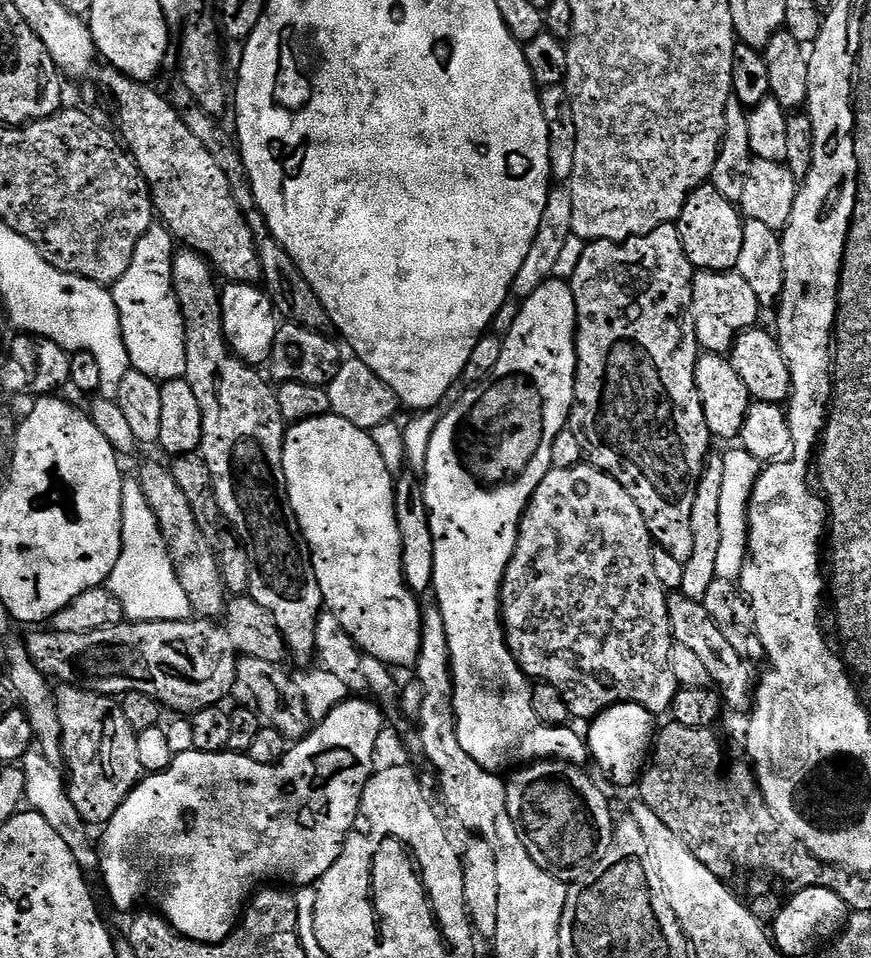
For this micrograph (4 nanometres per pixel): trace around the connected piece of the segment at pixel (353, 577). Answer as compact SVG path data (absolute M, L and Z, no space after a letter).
M331 414L298 422L284 433L282 466L290 506L308 543L324 608L332 612L338 622L342 622L346 634L350 634L361 653L397 669L411 669L420 656L422 604L416 601L419 600L417 593L404 580L402 538L396 521L394 473L386 468L382 454L372 440L371 431Z

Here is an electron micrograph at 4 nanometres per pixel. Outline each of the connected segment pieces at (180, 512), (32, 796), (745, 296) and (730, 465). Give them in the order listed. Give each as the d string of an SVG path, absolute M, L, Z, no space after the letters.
M156 462L146 463L138 473L147 504L158 518L159 528L168 543L172 562L176 567L179 582L190 600L193 613L201 619L219 619L227 609L228 592L221 578L220 564L211 541L205 538L194 521L194 512L174 480L171 471Z
M33 748L24 755L20 761L20 767L24 772L24 793L27 805L33 811L42 814L46 822L57 831L62 842L70 847L70 852L74 854L75 861L78 862L85 876L95 877L100 869L99 849L88 834L83 815L72 802L65 775L59 765L50 762L48 758L40 753L39 749Z
M697 271L692 278L692 317L696 323L696 341L708 354L731 353L734 342L749 328L757 327L762 302L739 272Z
M743 446L732 447L736 448L723 453L722 498L718 502L718 527L722 540L718 542L718 562L714 562L714 570L718 580L736 582L740 579L748 557L748 503L762 471L762 464Z

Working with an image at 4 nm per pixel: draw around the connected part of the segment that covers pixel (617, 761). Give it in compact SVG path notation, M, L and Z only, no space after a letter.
M613 704L587 725L586 743L591 759L617 784L620 788L628 788L637 783L642 769L646 764L646 757L650 752L650 745L658 731L653 713L647 712L637 704Z

